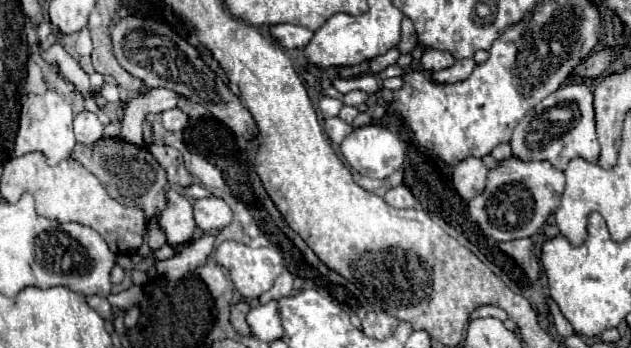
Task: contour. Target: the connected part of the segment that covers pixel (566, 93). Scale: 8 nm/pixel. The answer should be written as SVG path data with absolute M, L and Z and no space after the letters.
M571 81L561 85L555 93L545 97L535 105L515 127L511 137L513 155L529 159L551 161L555 169L565 171L573 157L583 157L587 161L599 159L599 141L595 133L595 111L593 111L593 85L587 81Z

